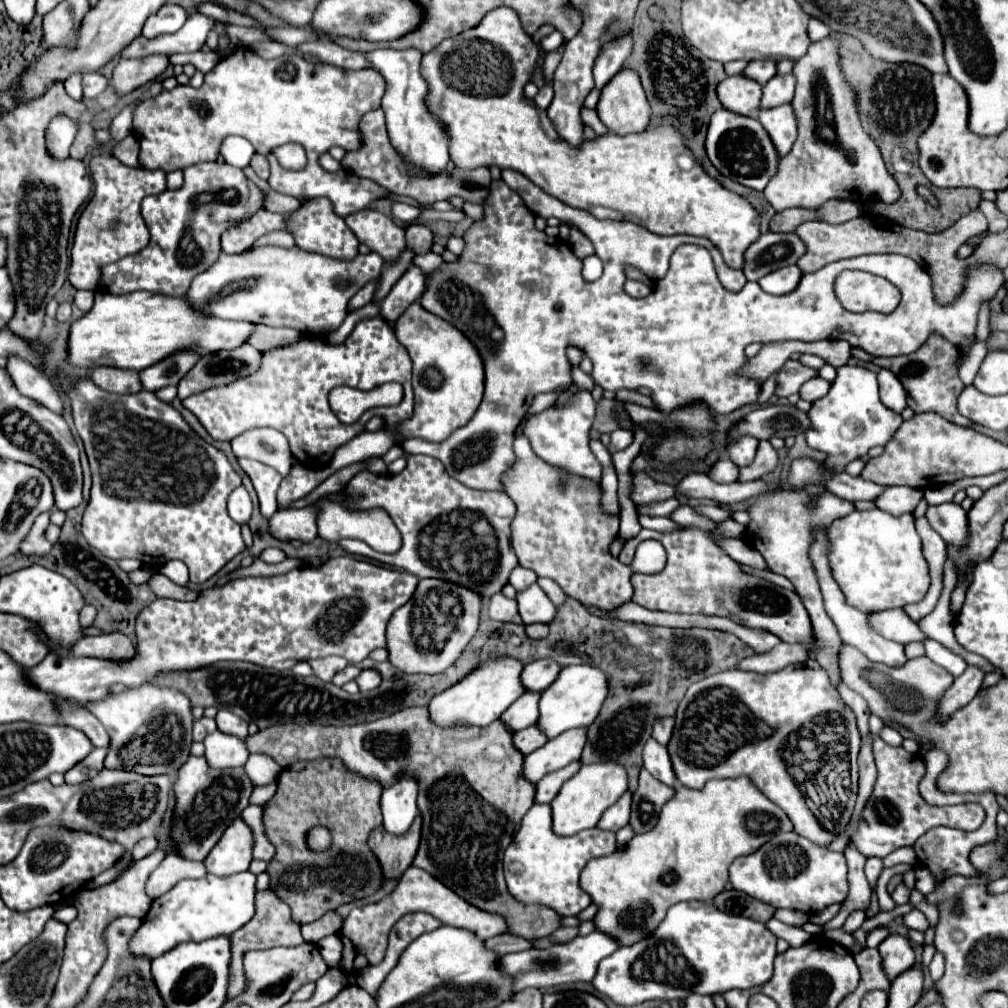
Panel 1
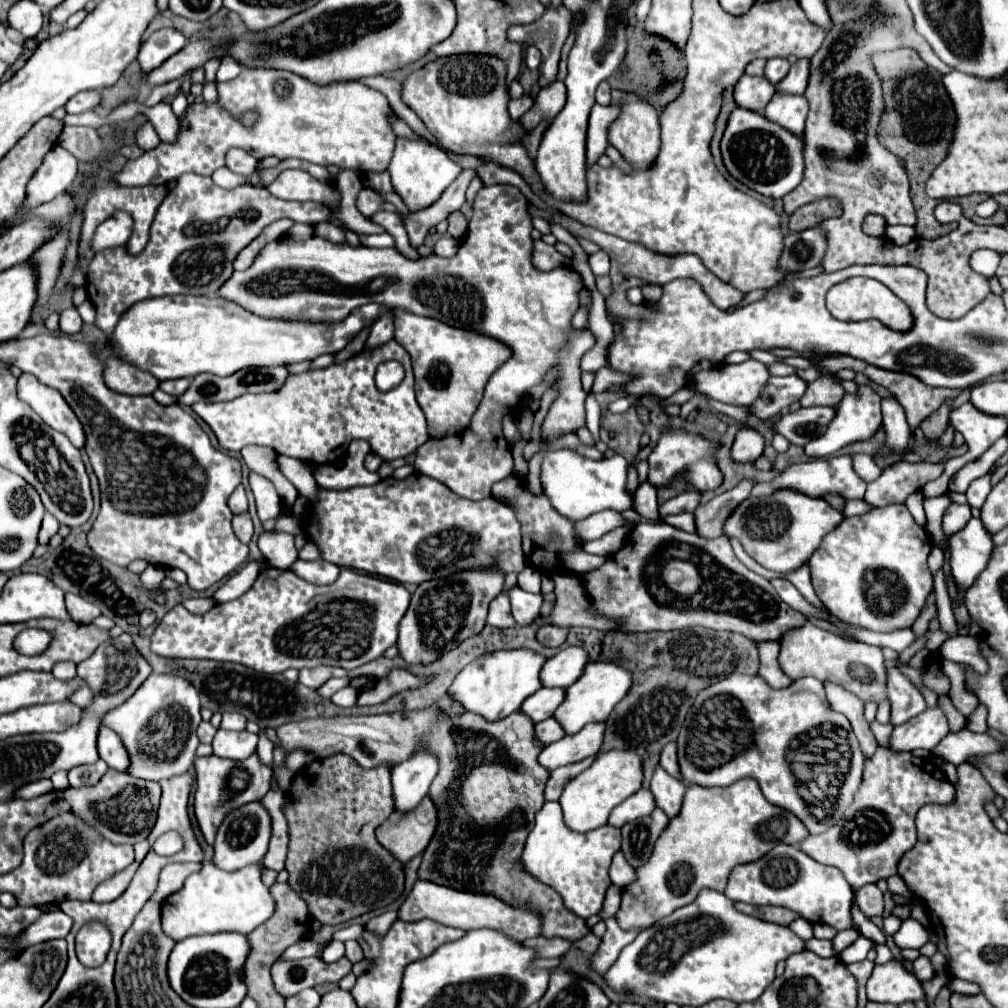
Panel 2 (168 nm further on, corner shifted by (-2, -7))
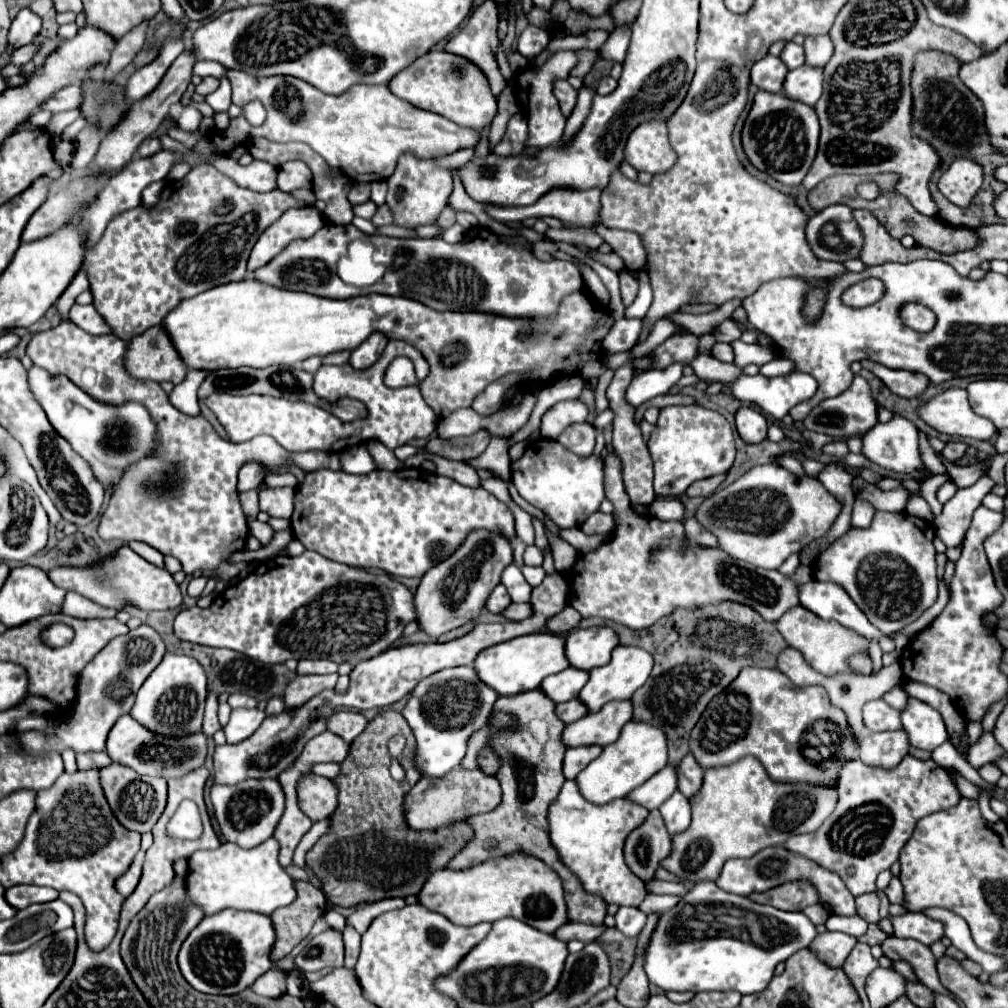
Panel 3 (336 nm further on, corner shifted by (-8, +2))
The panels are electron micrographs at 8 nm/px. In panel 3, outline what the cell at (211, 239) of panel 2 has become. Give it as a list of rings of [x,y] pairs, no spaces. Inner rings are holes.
[[[209,164],[193,168],[181,180],[167,180],[161,200],[155,208],[147,210],[137,206],[129,212],[123,212],[107,226],[99,244],[87,252],[85,270],[87,276],[91,276],[93,306],[111,326],[111,332],[129,342],[133,336],[161,324],[163,316],[175,308],[179,300],[191,298],[219,284],[243,280],[247,274],[247,258],[263,230],[271,226],[285,210],[303,206],[307,204],[289,192],[253,192],[241,188]]]

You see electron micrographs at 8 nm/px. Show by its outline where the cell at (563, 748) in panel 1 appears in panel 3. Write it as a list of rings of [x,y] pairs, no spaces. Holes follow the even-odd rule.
[[[619,700],[603,706],[595,714],[587,714],[581,720],[567,724],[561,742],[567,748],[577,746],[607,746],[619,738],[623,724],[631,720],[631,700]]]

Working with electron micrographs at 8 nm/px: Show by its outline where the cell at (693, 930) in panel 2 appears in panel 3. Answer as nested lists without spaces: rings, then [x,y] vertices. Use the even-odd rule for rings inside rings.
[[[699,882],[681,896],[679,904],[665,914],[661,914],[651,940],[645,948],[643,970],[651,984],[675,992],[727,992],[737,990],[741,994],[755,994],[767,988],[773,978],[773,970],[781,960],[787,960],[801,948],[807,948],[817,930],[813,922],[803,912],[785,912],[773,906],[757,904],[745,896],[729,894],[721,890],[715,882]]]

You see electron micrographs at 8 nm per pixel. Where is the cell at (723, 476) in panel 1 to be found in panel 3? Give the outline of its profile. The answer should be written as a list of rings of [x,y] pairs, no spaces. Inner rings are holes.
[[[695,404],[661,408],[659,422],[647,446],[655,464],[657,496],[681,496],[695,480],[725,474],[735,460],[735,442],[729,422],[719,412]]]

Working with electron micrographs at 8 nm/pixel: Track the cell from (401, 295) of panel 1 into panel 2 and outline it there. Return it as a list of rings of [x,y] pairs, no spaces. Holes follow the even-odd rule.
[[[383,315],[369,331],[369,337],[365,341],[365,349],[375,349],[375,347],[381,347],[383,343],[391,341],[393,339],[393,319],[389,315]]]

